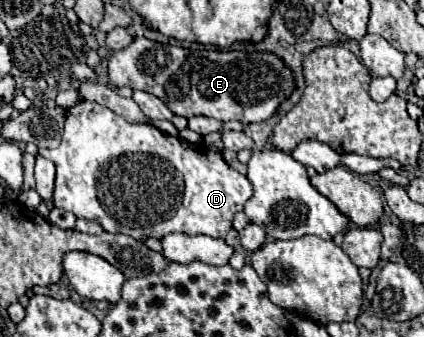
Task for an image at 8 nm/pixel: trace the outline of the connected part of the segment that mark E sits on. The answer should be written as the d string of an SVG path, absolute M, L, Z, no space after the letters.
M135 38L127 48L111 54L109 58L109 80L113 86L129 86L133 90L145 90L161 98L169 110L177 116L209 116L219 122L241 120L241 122L263 122L279 112L279 106L295 92L293 70L273 52L219 52L219 50L187 50L171 44L151 42L147 38Z

